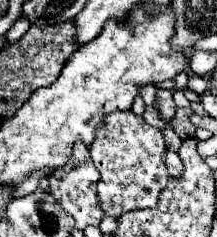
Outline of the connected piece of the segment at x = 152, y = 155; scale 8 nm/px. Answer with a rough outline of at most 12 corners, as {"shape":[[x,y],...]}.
{"shape":[[105,117],[91,145],[107,215],[157,205],[171,179],[161,131]]}

